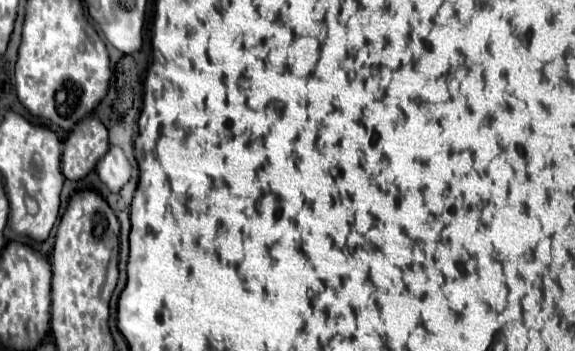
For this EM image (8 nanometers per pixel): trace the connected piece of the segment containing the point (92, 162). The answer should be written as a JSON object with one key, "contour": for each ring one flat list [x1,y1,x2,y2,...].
{"contour":[[94,115,86,117,64,141,62,173,68,181,82,181,106,155,108,131]]}

